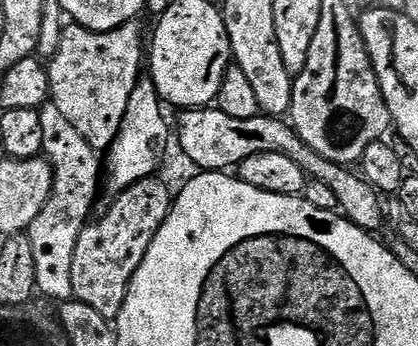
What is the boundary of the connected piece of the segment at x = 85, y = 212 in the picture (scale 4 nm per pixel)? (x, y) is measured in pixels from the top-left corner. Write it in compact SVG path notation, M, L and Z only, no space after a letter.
M46 103L39 109L42 138L43 155L52 165L54 182L52 183L50 198L46 206L42 208L41 214L31 224L28 235L31 238L31 245L34 246L35 282L37 291L54 302L68 301L73 297L73 282L71 271L73 269L74 249L78 244L78 238L85 225L91 217L92 204L96 200L98 190L102 184L102 170L99 163L96 164L98 152L91 144L70 124L69 120L59 111L54 103Z

